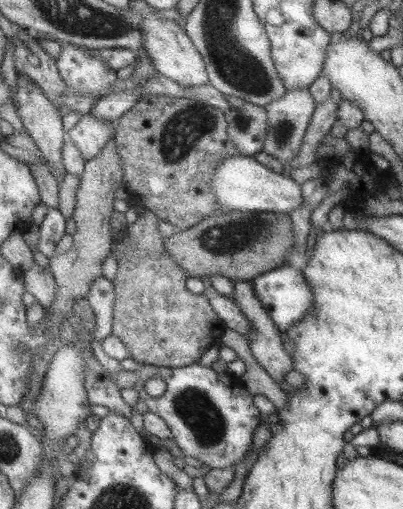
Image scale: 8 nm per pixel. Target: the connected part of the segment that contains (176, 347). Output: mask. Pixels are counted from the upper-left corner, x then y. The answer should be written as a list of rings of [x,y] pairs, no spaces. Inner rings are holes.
[[[143,208],[136,221],[126,230],[128,249],[118,260],[118,272],[113,280],[115,301],[112,334],[123,341],[136,362],[169,368],[185,367],[198,362],[203,353],[216,344],[227,327],[213,311],[212,303],[205,293],[194,294],[186,288],[188,275],[164,250],[159,220],[152,211]]]

